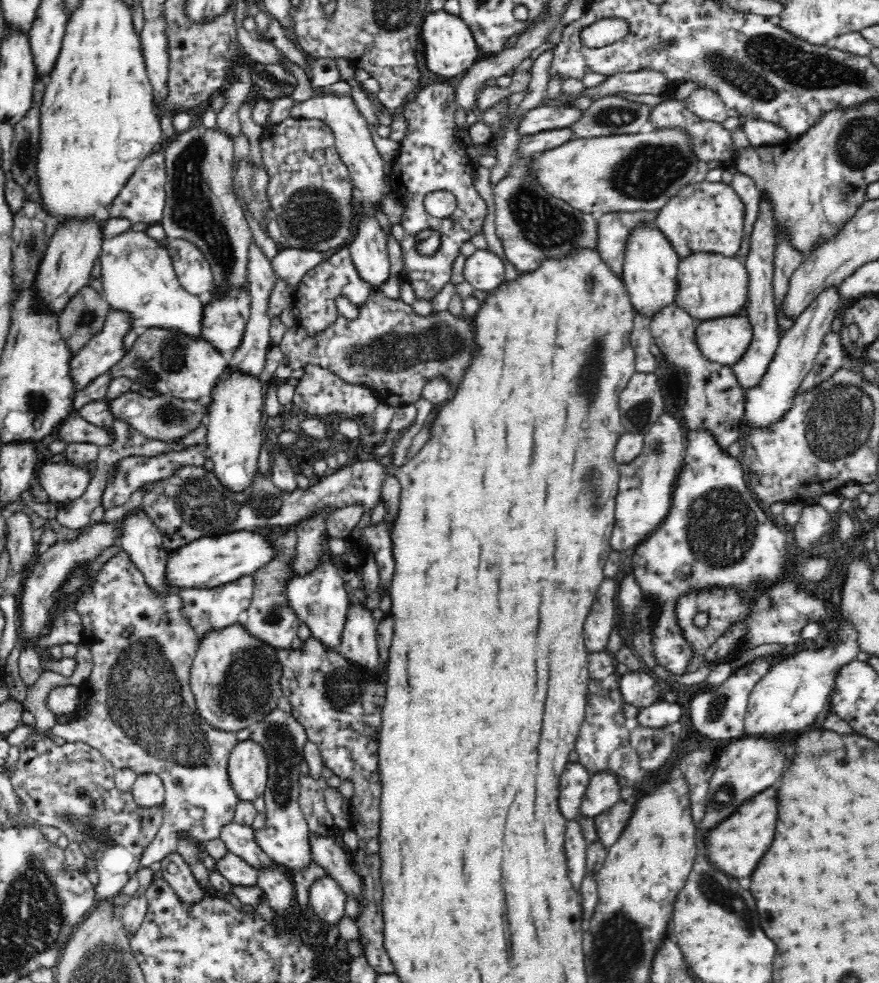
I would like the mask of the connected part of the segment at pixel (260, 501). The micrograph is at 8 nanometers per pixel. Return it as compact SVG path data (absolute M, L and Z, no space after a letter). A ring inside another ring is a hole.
M387 459L346 464L334 472L328 472L313 486L307 489L297 487L292 492L281 491L274 486L270 474L264 477L258 471L252 486L241 493L228 490L213 471L203 466L180 466L174 470L174 474L170 474L170 478L144 484L149 485L149 491L140 506L160 531L164 546L172 551L200 537L220 536L236 531L258 531L272 526L291 528L306 518L312 518L320 508L326 506L331 510L340 510L352 504L362 504L366 512L370 512L383 502L380 492L384 480L389 476L384 469L388 464Z

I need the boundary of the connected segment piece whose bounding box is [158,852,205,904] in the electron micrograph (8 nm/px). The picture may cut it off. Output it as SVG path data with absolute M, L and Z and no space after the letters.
M177 852L166 856L161 861L158 874L174 889L177 897L186 904L196 904L204 898L204 889L201 889L186 861Z

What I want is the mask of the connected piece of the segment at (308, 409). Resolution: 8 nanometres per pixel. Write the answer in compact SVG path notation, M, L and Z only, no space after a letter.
M306 365L303 369L303 377L299 378L298 384L295 386L292 404L298 406L311 419L316 416L321 416L324 419L333 414L344 418L357 419L358 416L364 418L364 416L370 416L380 404L376 393L367 386L348 384L331 370L322 366Z

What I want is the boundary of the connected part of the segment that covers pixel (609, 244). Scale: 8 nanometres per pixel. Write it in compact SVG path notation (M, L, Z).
M616 212L606 213L598 222L597 246L602 260L622 278L622 256L626 250L626 238L630 230L641 225L654 225L656 212Z

